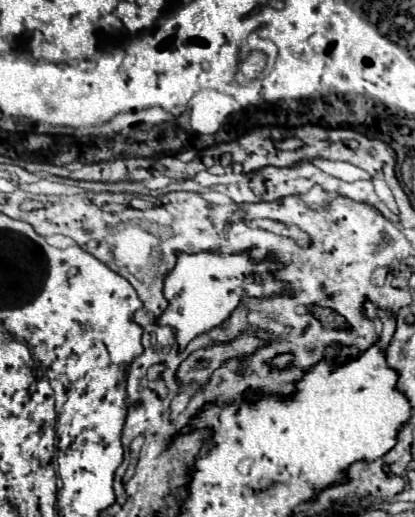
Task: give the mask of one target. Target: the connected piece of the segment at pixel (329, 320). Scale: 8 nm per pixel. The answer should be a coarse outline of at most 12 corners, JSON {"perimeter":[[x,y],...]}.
{"perimeter":[[310,305],[308,311],[326,329],[344,329],[346,319],[328,307]]}

